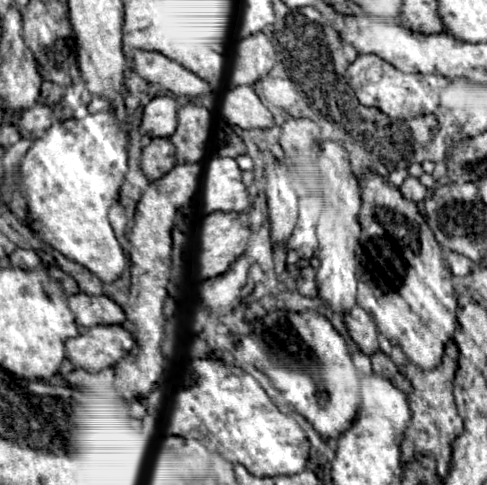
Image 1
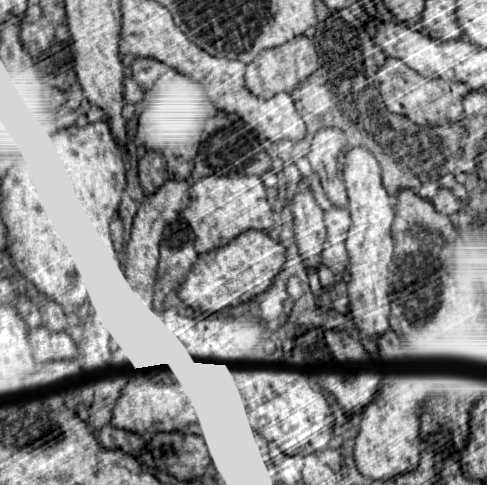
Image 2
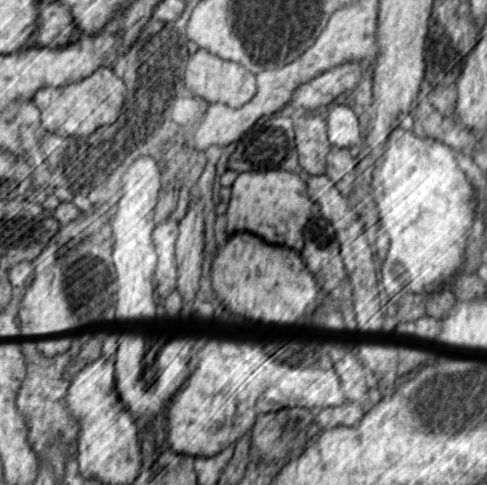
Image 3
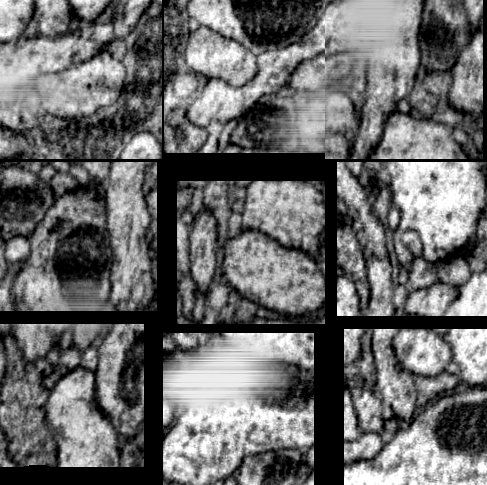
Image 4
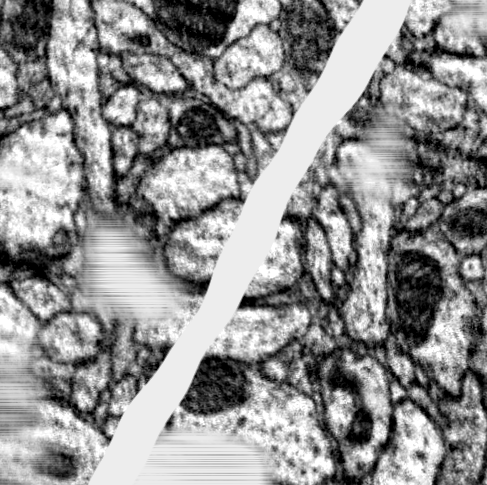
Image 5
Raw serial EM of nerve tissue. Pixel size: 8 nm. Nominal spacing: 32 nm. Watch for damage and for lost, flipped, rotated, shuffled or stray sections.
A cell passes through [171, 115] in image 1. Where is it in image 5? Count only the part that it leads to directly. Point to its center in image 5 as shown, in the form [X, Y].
[121, 109]

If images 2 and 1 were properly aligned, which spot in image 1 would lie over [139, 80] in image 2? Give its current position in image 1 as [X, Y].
[144, 73]

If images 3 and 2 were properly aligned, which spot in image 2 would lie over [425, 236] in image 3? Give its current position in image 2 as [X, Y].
[45, 234]

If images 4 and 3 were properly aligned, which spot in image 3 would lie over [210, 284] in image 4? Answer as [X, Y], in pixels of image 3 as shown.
[195, 302]

